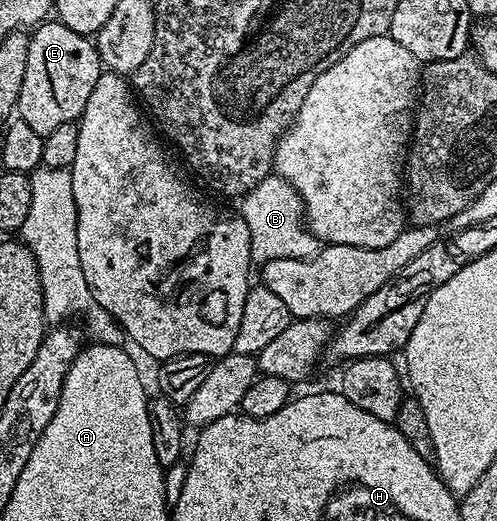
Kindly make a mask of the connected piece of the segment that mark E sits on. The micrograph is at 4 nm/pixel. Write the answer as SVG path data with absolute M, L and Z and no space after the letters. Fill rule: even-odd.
M44 21L29 34L30 54L26 56L26 77L16 102L18 118L26 121L34 133L54 133L58 125L76 123L90 101L90 92L102 74L100 55L89 36L74 33L59 21Z

